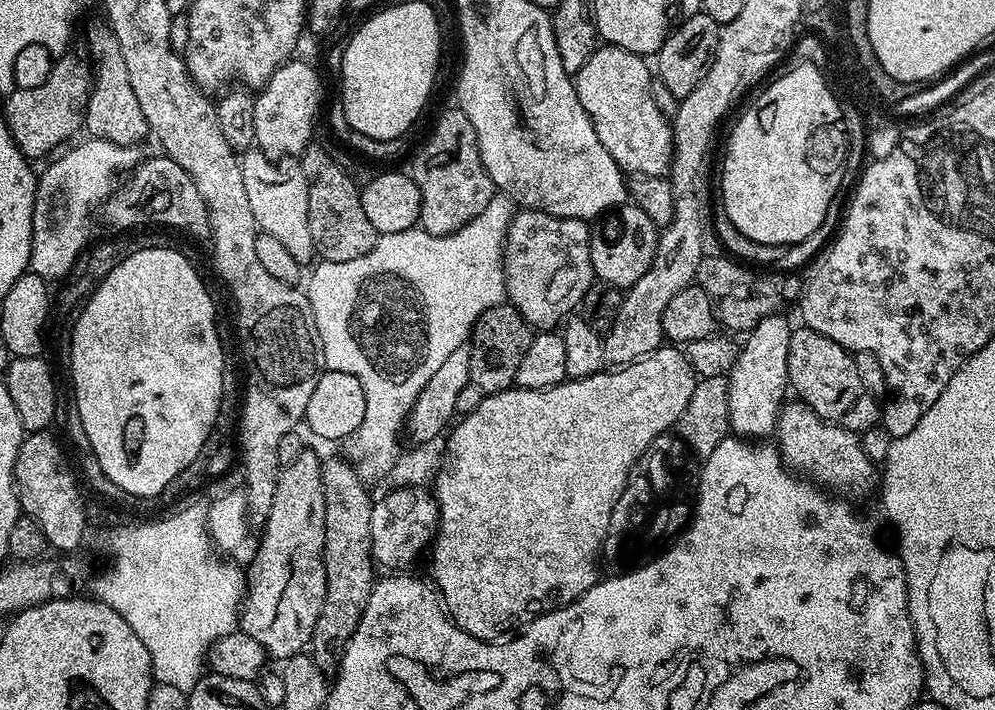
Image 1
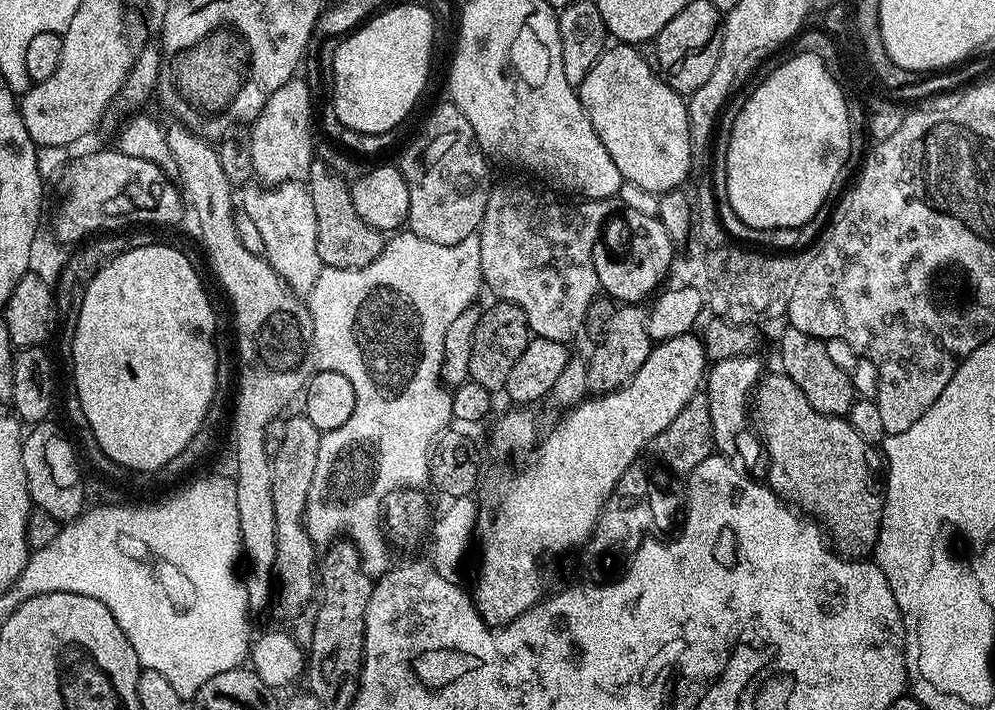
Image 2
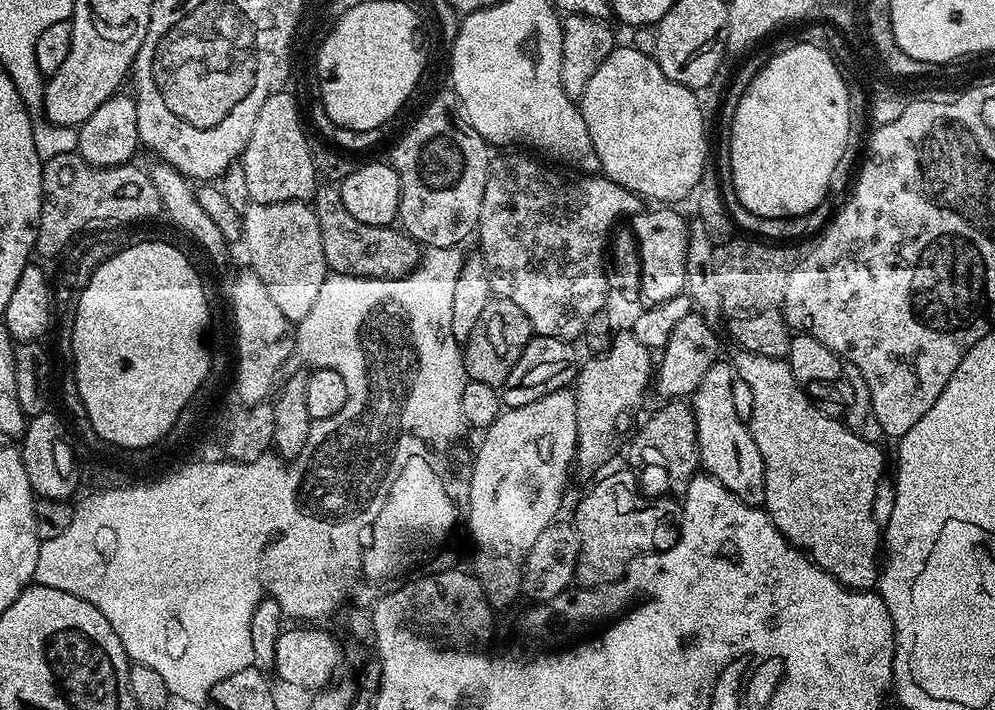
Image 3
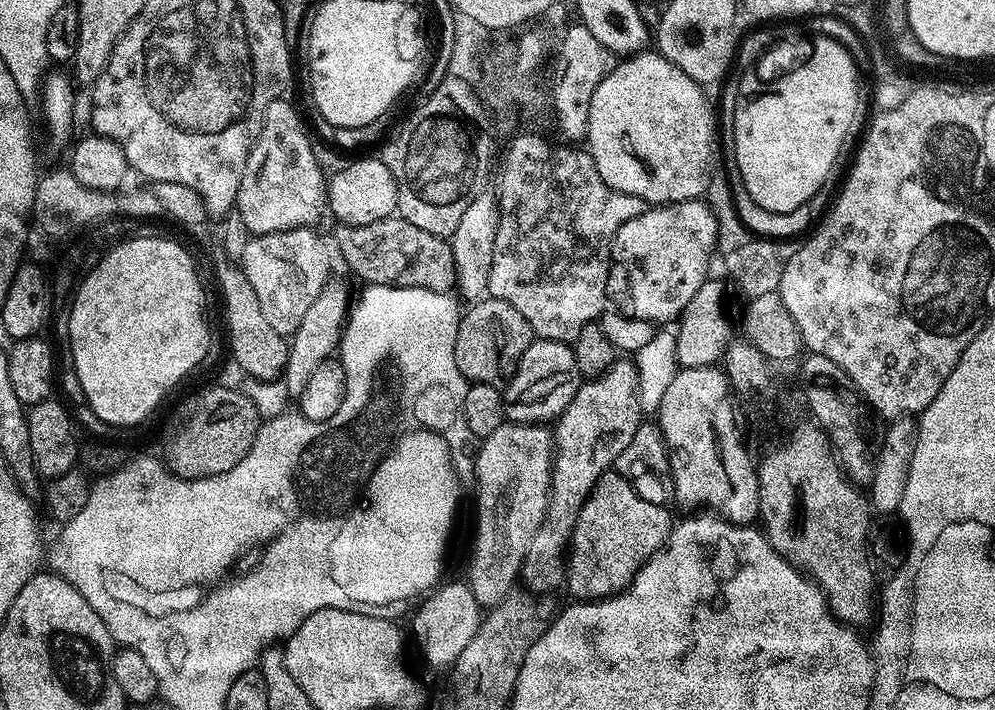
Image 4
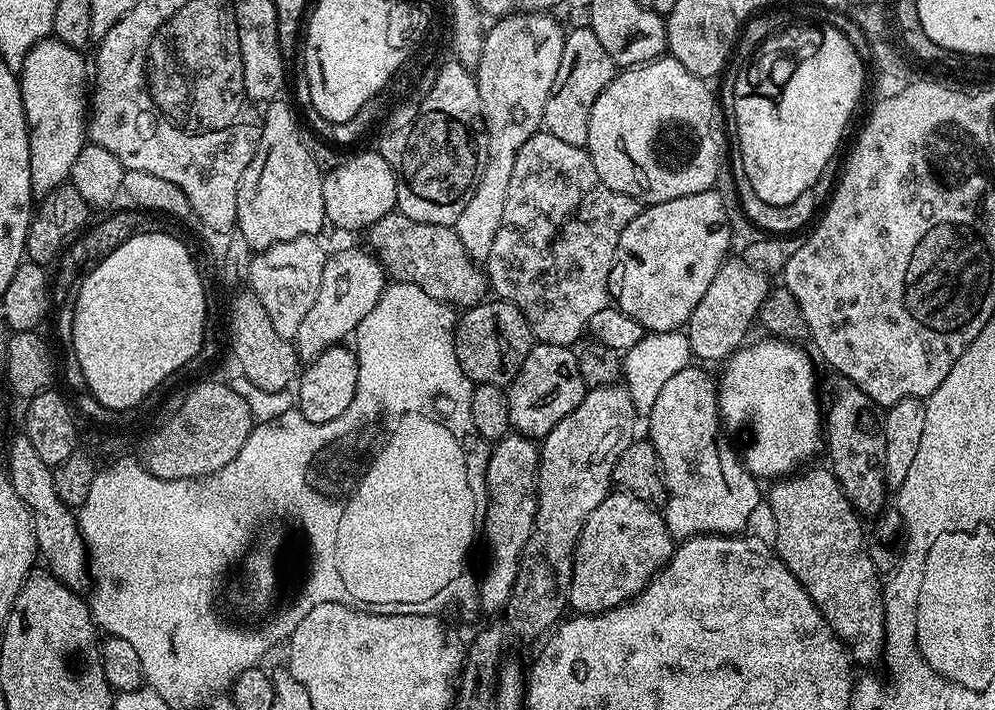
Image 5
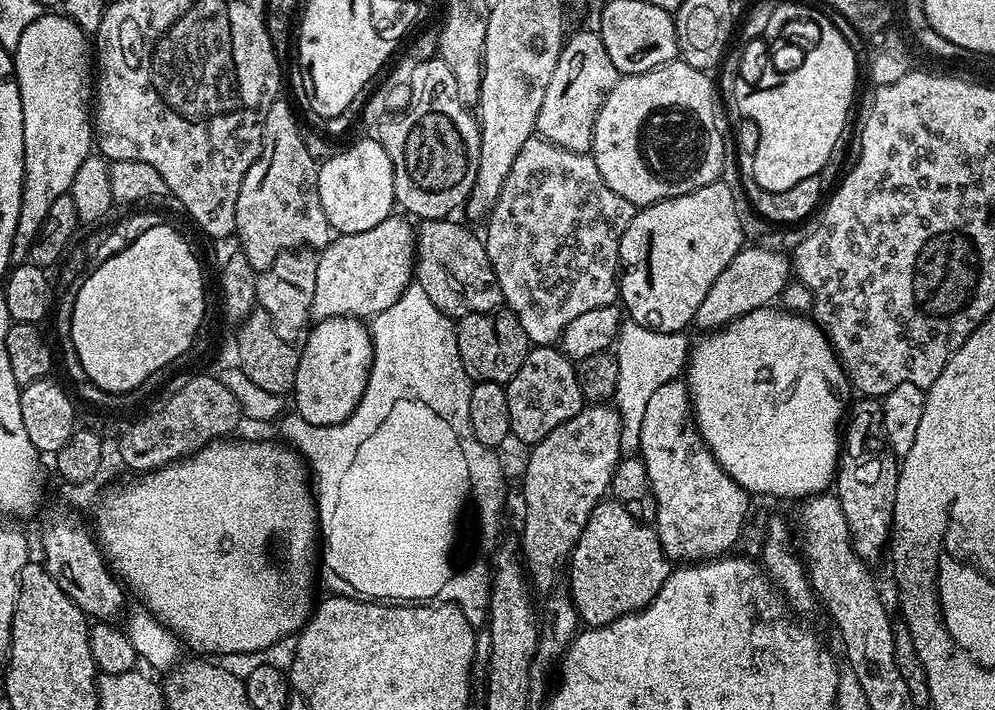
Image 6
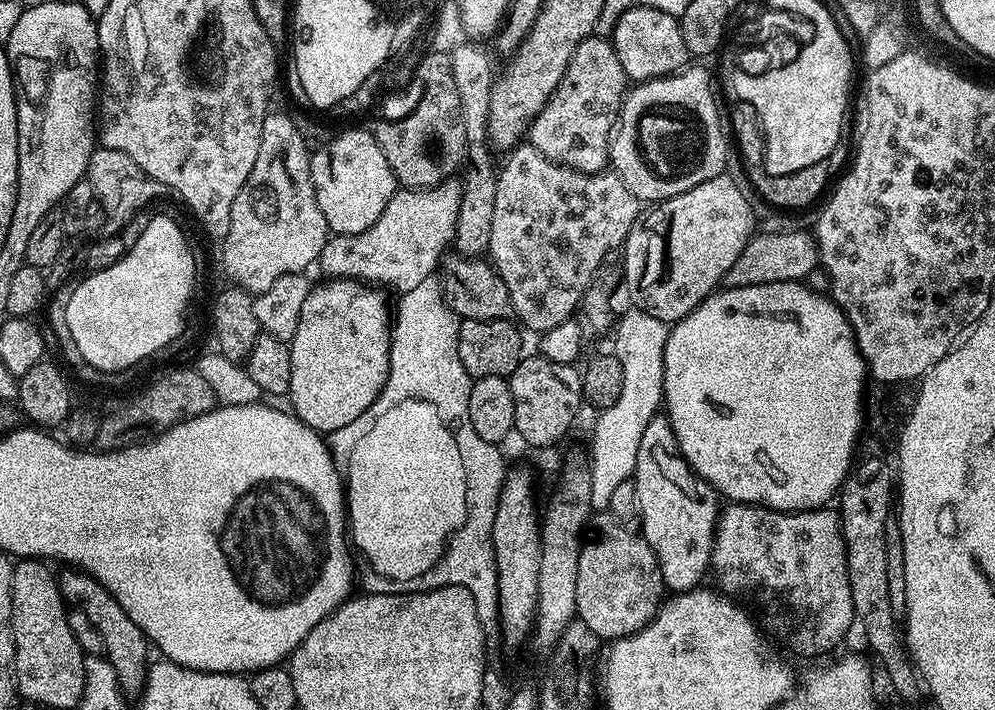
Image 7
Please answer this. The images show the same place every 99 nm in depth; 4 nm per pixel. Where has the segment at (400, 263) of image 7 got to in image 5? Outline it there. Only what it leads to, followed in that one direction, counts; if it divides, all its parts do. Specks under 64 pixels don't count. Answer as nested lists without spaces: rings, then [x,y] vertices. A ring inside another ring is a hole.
[[[344,248],[325,259],[318,298],[314,298],[314,306],[310,306],[294,341],[296,355],[301,361],[310,361],[328,348],[339,345],[343,336],[351,337],[362,318],[366,318],[379,302],[386,287],[386,269],[371,251],[361,248]]]

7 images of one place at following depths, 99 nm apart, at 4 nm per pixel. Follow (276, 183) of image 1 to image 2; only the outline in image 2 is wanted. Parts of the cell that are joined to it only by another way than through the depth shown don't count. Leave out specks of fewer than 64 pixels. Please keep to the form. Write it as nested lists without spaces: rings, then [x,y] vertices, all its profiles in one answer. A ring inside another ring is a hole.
[[[295,180],[255,187],[245,187],[241,196],[239,193],[238,204],[250,214],[254,226],[258,226],[258,234],[262,234],[262,255],[293,292],[307,294],[314,282],[318,282],[322,267],[318,258],[318,222],[314,219],[314,202],[310,202],[308,189]]]

